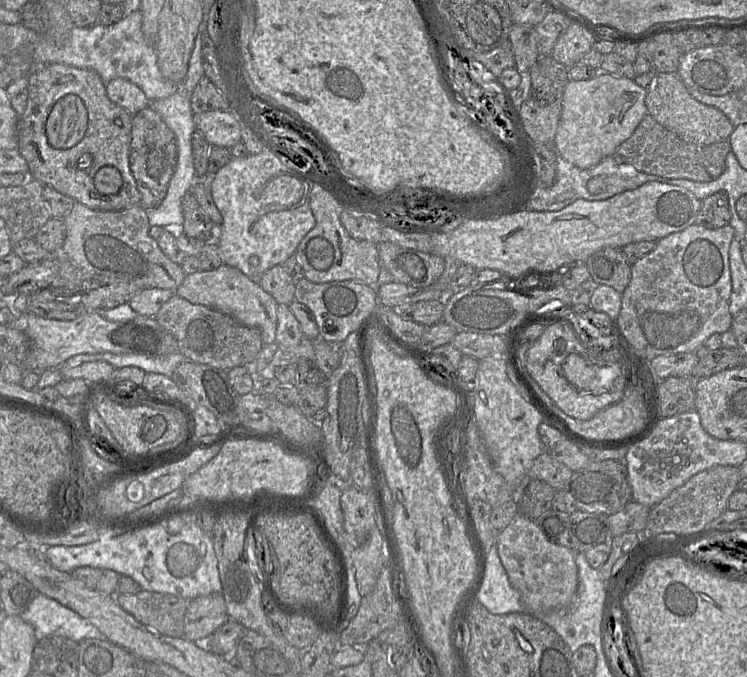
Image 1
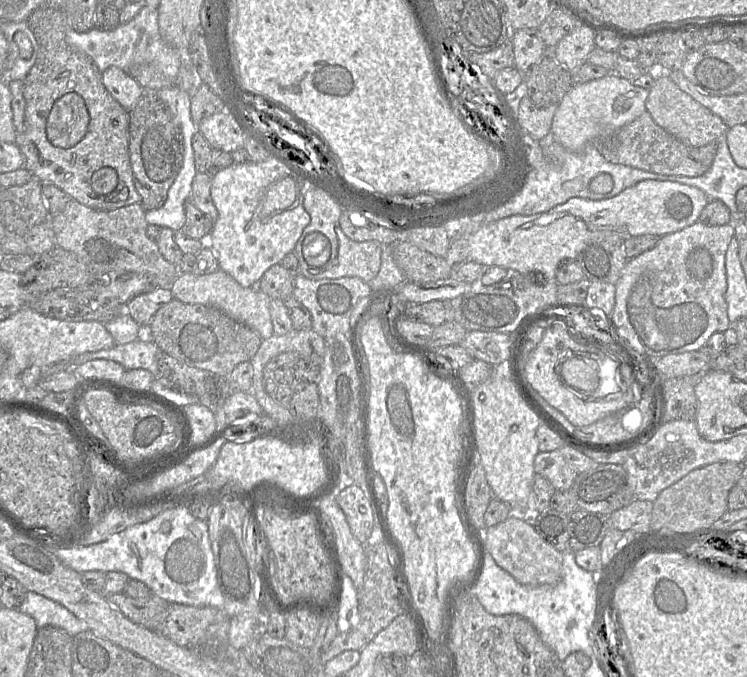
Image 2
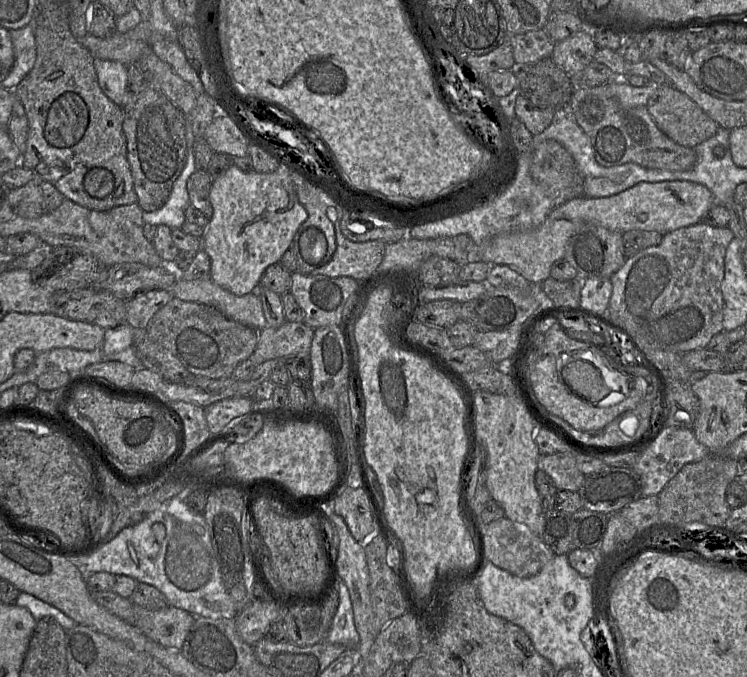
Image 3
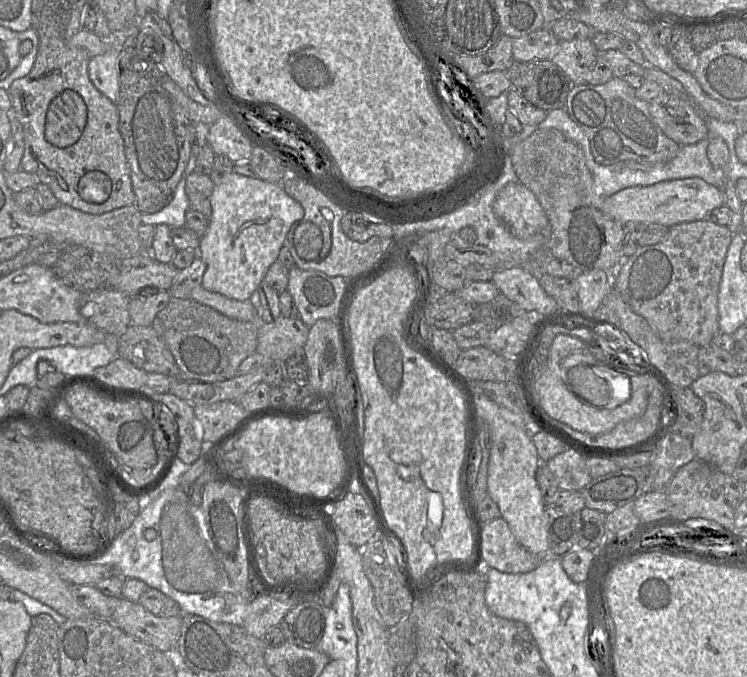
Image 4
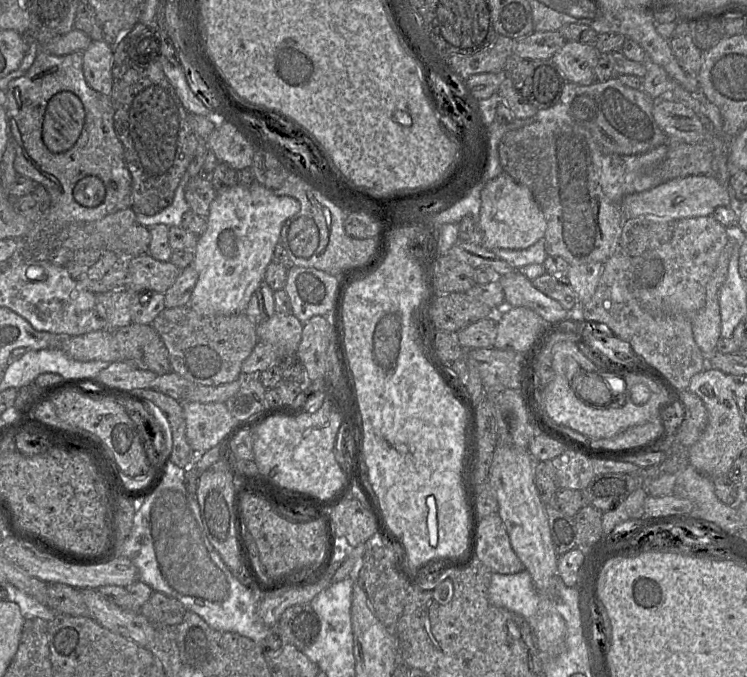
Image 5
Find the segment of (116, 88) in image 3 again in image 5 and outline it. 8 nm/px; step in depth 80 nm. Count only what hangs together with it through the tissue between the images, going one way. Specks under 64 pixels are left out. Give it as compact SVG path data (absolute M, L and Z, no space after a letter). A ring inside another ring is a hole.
M93 40L82 54L87 83L96 91L110 96L113 86L113 46L104 40Z

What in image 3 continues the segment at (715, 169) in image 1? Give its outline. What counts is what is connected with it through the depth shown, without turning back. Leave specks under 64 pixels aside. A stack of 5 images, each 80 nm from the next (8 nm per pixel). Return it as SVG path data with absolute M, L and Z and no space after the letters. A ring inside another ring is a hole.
M610 80L595 87L575 87L569 108L591 141L596 161L604 167L635 163L649 169L690 171L697 162L693 148L675 143L656 126L646 106L623 108L614 96Z

